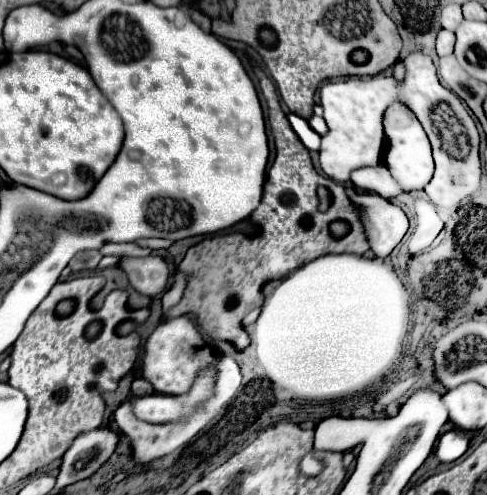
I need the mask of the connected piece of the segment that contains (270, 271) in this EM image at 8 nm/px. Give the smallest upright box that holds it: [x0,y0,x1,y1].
[167,57,369,349]

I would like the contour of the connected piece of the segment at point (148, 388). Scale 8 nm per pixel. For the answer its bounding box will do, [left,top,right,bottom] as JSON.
[131,377,155,397]

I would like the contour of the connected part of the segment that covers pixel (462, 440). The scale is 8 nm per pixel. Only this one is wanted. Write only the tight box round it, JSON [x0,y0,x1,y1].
[435,429,469,463]

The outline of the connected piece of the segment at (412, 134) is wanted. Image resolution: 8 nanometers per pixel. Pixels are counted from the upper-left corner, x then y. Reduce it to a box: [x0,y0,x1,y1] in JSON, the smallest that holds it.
[383,101,435,193]

